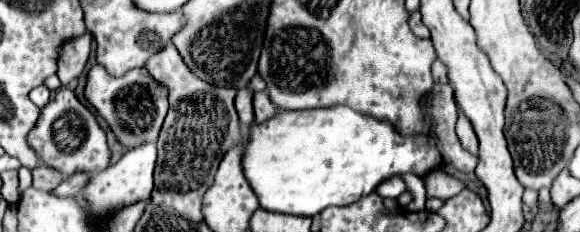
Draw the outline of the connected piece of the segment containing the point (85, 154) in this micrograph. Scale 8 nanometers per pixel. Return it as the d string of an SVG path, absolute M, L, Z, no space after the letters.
M68 87L58 91L44 107L44 113L40 113L36 127L28 135L28 143L46 165L66 175L72 175L74 171L102 171L110 165L112 153L106 141L106 131Z

